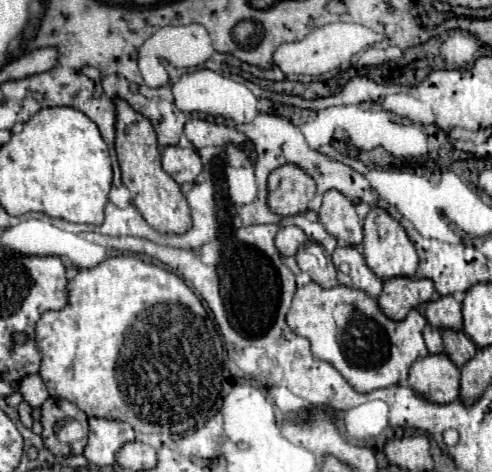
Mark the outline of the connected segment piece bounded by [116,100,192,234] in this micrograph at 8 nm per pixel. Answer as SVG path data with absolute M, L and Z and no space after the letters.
M116 100L116 156L122 170L122 182L130 190L134 206L144 220L162 234L180 234L192 226L190 208L180 192L180 186L162 170L156 132L148 118L130 108L128 102Z

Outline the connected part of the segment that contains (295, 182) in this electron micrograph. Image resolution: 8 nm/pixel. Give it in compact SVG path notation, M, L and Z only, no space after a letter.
M284 164L268 176L268 208L278 216L306 212L314 194L314 180L294 164Z

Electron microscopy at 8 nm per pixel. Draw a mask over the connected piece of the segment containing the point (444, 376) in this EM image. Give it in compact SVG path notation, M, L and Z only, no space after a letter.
M430 354L412 364L408 386L418 396L428 396L434 404L450 404L460 392L460 370L448 356Z

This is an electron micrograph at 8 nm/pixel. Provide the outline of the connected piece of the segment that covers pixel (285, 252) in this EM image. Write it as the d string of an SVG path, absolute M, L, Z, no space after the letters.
M284 226L276 234L276 248L282 256L294 256L302 244L308 242L308 236L296 226Z

